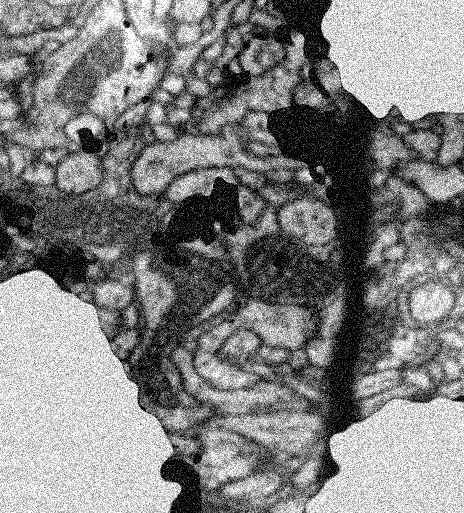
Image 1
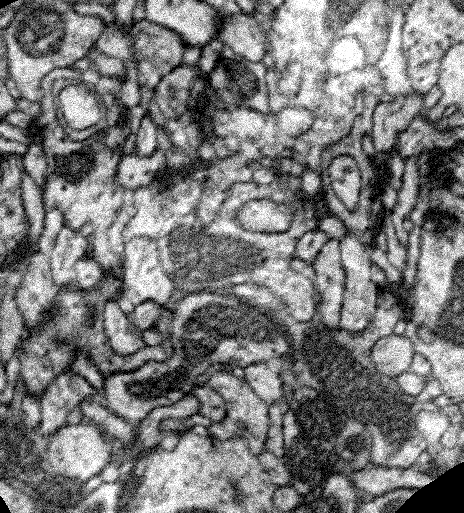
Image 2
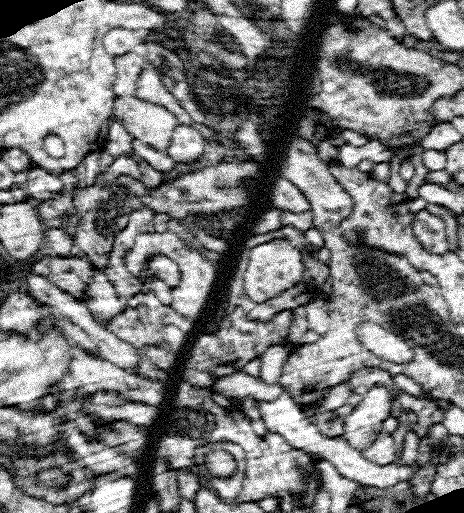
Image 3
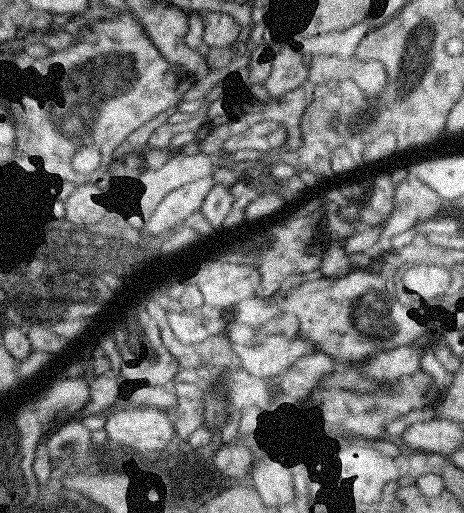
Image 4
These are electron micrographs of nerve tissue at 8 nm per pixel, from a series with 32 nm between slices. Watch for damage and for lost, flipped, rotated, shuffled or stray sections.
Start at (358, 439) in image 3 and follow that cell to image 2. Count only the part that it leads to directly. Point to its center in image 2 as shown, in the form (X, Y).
(244, 37)

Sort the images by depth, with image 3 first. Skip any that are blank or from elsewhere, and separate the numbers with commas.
3, 1, 4, 2

